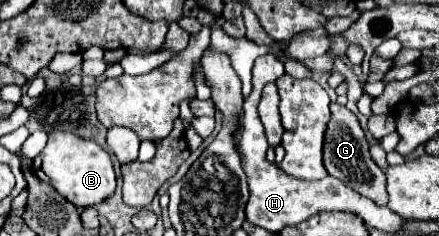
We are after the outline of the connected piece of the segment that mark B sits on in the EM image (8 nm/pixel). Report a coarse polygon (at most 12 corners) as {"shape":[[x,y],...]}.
{"shape":[[50,132],[32,170],[76,208],[116,188],[94,140]]}

